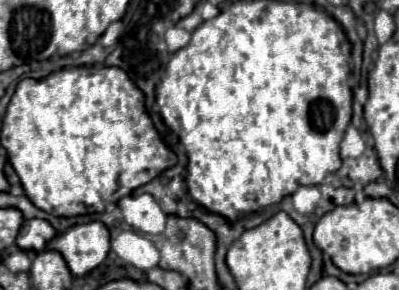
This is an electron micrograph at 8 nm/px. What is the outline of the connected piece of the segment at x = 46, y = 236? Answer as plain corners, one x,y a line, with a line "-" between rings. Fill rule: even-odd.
26,220
20,228
20,234
16,238
16,244
22,250
32,250
32,252
40,252
46,248
46,244
56,236
56,230
52,228
52,224
48,220

